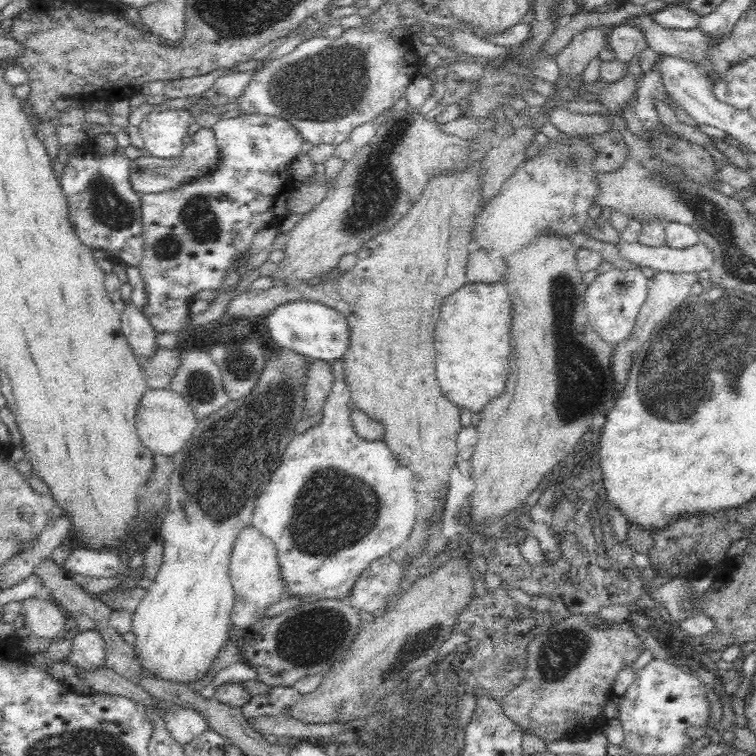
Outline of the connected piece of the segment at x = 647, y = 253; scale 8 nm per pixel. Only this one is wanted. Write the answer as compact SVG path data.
M620 241L618 252L624 260L646 266L658 272L690 273L707 270L712 264L712 253L705 244L698 242L688 248L670 248L669 246L644 246L640 243Z

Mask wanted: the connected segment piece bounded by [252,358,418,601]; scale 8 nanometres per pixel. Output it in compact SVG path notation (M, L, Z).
M342 359L332 360L330 367L334 373L334 382L331 386L331 393L325 400L322 411L322 419L315 426L306 429L303 433L294 434L294 438L288 443L286 450L283 452L282 460L272 473L264 492L258 496L255 502L255 510L252 513L252 526L261 534L268 538L275 546L278 554L278 565L282 583L284 583L284 598L292 597L294 599L322 600L336 599L346 601L346 598L352 593L353 585L358 581L365 568L374 563L382 556L390 555L395 549L401 547L412 534L412 528L416 522L417 502L415 497L414 484L415 480L412 471L407 466L402 466L395 459L393 452L383 443L382 440L368 441L360 438L352 426L351 411L351 394L343 375Z

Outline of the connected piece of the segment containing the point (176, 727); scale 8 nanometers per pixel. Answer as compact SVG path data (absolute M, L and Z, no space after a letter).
M167 705L163 720L170 735L181 744L182 748L183 744L209 729L203 716L183 706Z

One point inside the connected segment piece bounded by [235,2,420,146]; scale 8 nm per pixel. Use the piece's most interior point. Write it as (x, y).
(325, 88)

